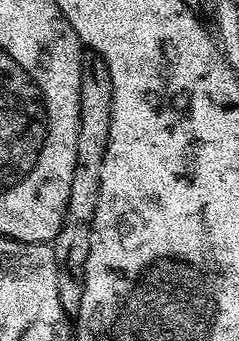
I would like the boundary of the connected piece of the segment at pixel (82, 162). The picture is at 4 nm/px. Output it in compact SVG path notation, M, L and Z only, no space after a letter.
M92 50L80 57L78 81L78 145L74 145L74 177L70 181L70 201L66 201L66 217L62 229L50 246L54 249L54 265L58 265L58 301L70 317L80 312L84 292L86 257L90 257L90 233L94 213L98 209L98 193L102 189L102 161L106 161L106 145L110 141L110 113L114 105L114 85L106 61Z

